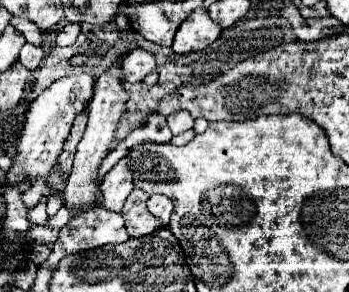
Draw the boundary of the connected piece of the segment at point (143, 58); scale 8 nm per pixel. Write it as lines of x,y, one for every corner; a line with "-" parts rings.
133,49
125,59
123,59
123,79
127,83
139,83
143,77
151,71
157,69
155,55
145,51
145,49

